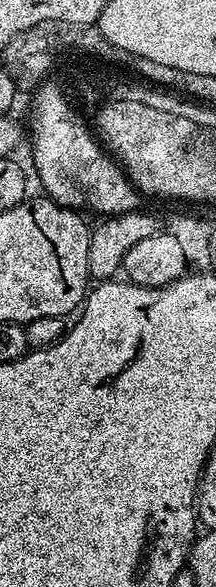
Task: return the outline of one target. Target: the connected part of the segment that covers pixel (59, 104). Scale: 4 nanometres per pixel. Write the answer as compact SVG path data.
M46 80L42 85L38 86L32 94L31 110L29 112L29 122L31 124L31 148L34 156L34 166L37 175L41 179L41 189L44 195L61 205L62 208L68 208L71 211L91 210L97 213L97 216L120 216L122 213L136 211L141 201L138 189L127 179L126 172L123 171L119 164L116 163L114 157L111 156L102 143L96 138L92 132L90 125L79 116L80 111L69 102L68 95L59 85L53 83L53 80Z

